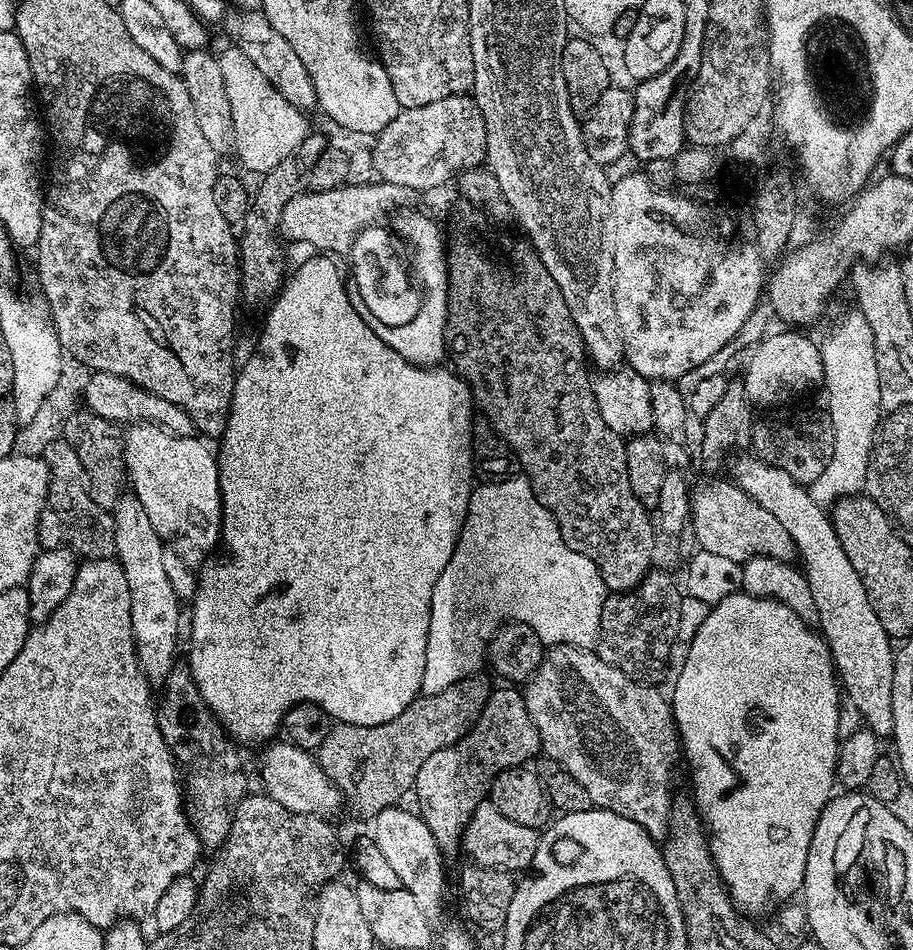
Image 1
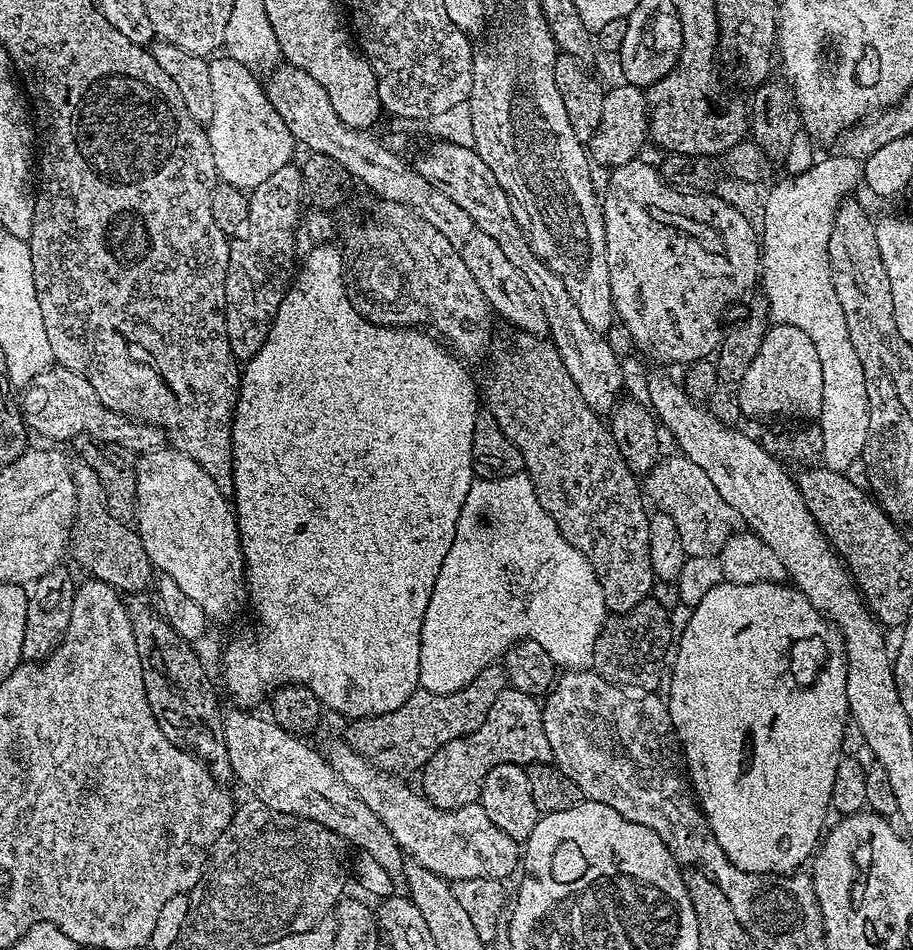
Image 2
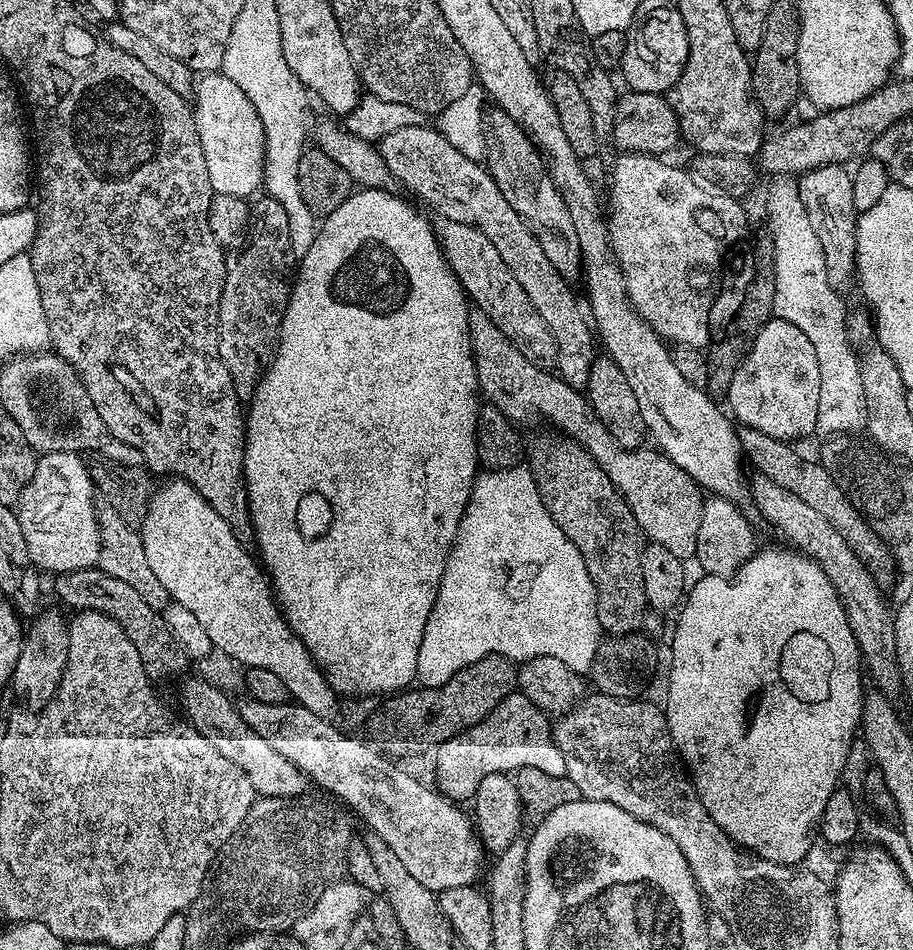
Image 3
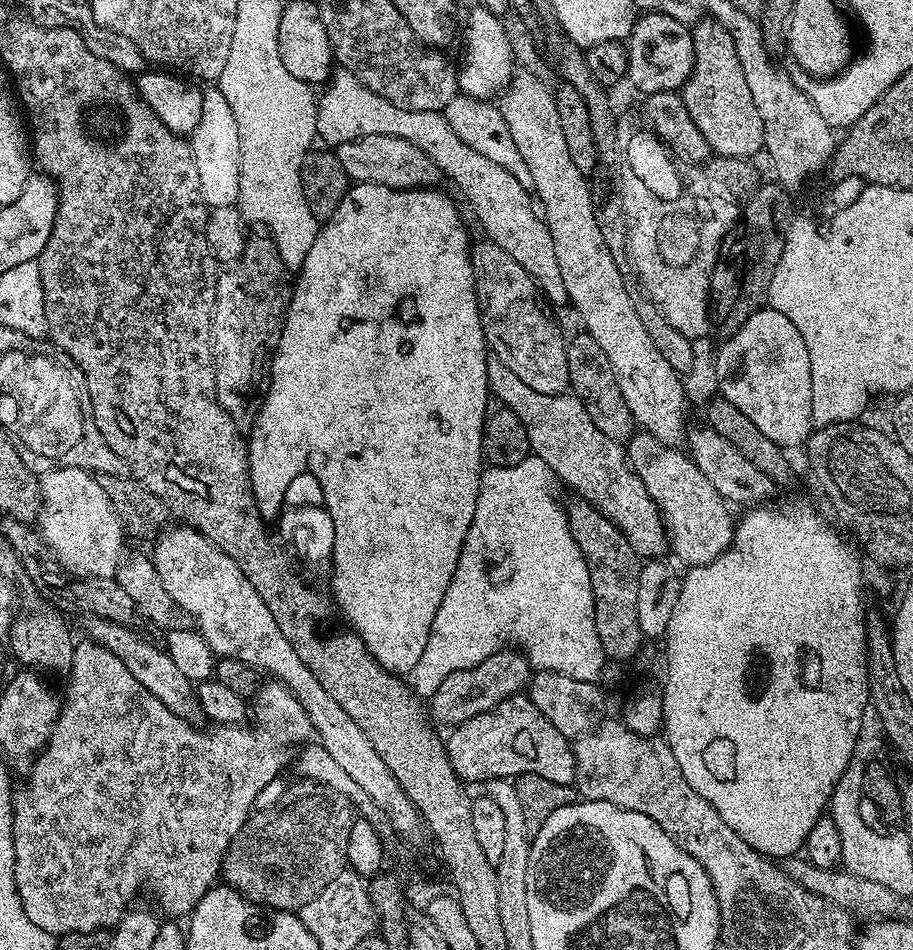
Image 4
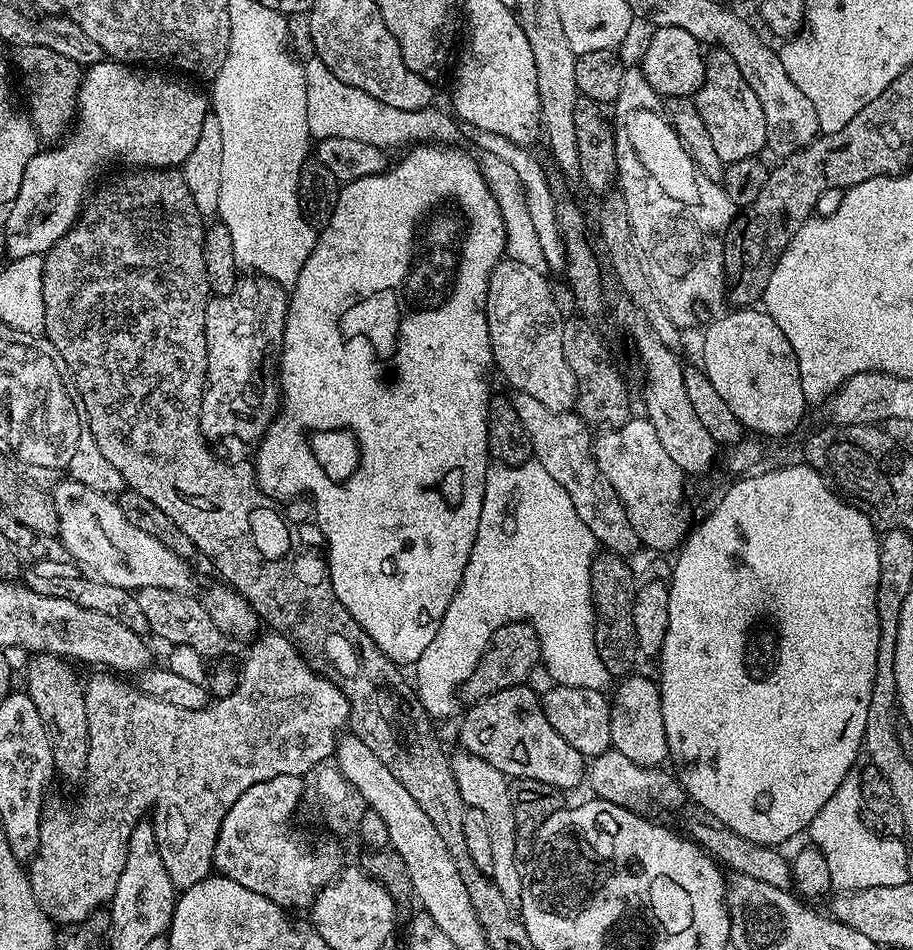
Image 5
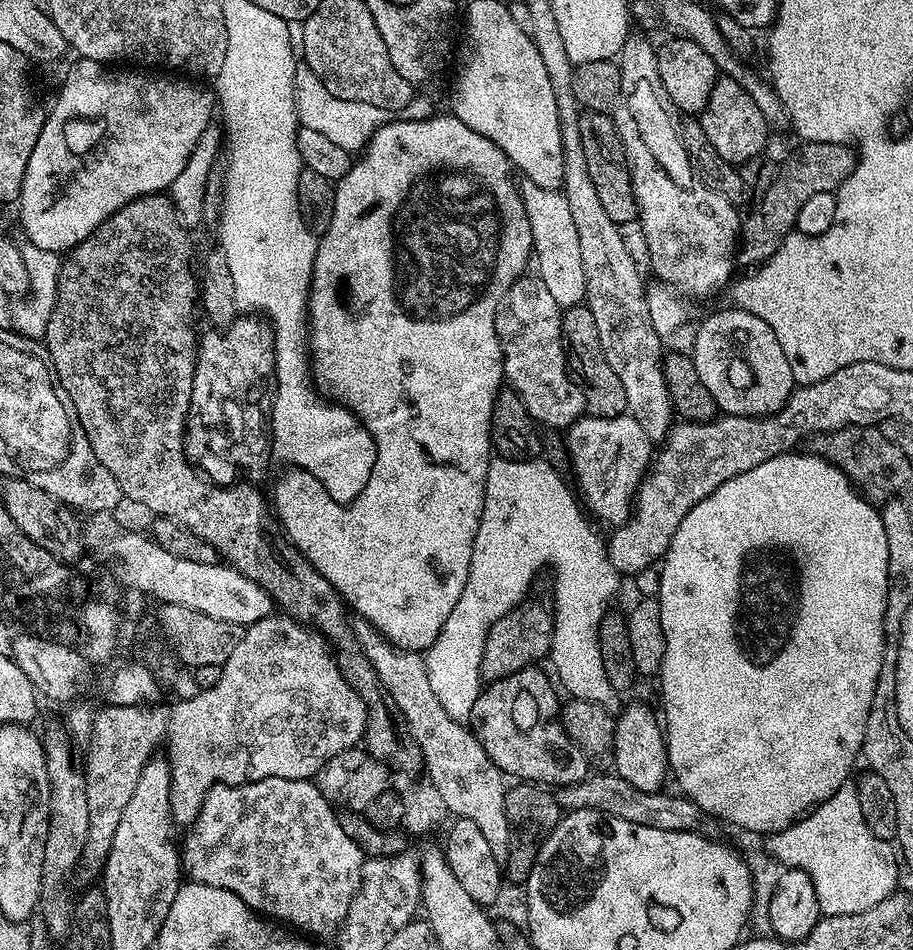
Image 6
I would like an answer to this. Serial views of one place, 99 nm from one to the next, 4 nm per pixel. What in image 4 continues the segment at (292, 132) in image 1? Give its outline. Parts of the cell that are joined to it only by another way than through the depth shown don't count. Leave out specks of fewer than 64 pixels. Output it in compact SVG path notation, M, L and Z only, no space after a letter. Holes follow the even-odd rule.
M208 86L203 89L202 118L190 134L194 162L198 166L198 182L204 195L204 203L209 209L230 206L238 201L238 174L240 173L240 135L238 122L221 94L219 87Z

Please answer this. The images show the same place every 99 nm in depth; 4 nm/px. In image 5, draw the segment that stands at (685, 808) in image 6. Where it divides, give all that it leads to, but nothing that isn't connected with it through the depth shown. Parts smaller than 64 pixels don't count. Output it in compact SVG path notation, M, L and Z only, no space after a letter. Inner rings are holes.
M692 806L684 814L687 835L721 865L732 868L730 870L733 873L758 878L758 882L767 882L769 886L786 889L793 887L792 865L787 855L780 856L781 849L779 847L750 842L750 838L742 838L742 834L734 834L734 830L730 830L725 824L718 822L718 818L714 818L714 814L710 814L705 808Z

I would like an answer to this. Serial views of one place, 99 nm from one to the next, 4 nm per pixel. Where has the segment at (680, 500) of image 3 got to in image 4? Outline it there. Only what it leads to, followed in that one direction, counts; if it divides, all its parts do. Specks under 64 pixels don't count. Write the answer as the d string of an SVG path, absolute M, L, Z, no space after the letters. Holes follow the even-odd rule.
M487 364L487 384L491 395L506 406L510 406L514 414L521 419L526 429L529 449L533 455L541 457L546 462L553 475L570 486L581 499L592 504L599 509L604 516L615 522L627 540L641 559L659 559L665 557L670 550L670 541L667 528L664 527L663 517L660 515L660 509L650 498L649 491L646 490L645 483L638 478L637 474L631 468L627 459L627 451L619 442L603 434L591 421L590 414L576 395L568 393L564 398L544 398L528 390L518 378L514 378L511 372L502 368L500 364Z

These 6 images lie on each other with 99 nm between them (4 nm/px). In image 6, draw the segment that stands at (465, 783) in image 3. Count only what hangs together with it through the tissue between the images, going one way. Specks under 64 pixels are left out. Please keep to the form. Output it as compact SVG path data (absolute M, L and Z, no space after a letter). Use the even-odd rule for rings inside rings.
M540 666L523 668L518 670L518 674L510 674L501 680L491 681L472 701L470 727L489 758L509 777L516 776L512 778L541 786L577 784L588 779L590 765L588 759L584 757L584 751L566 734L564 725L560 721L562 700L556 697L557 685L553 677L549 673L548 677L542 669L543 667Z

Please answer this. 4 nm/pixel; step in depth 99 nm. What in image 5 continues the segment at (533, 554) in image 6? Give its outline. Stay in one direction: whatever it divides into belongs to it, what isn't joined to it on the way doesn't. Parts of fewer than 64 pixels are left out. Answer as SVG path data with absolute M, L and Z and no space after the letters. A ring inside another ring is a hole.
M535 458L528 460L525 464L501 464L499 462L493 463L489 467L488 473L486 474L486 490L484 491L484 497L482 498L482 514L478 518L478 534L474 538L474 546L470 550L470 558L466 562L466 570L462 574L462 582L458 586L458 590L454 594L454 598L450 598L450 606L446 606L446 614L442 614L440 619L440 625L438 626L438 634L434 634L434 642L430 642L430 646L426 646L425 652L422 654L422 658L418 658L414 665L414 671L416 671L416 684L414 680L414 696L415 699L424 707L425 712L428 713L429 717L437 718L436 716L452 716L456 712L456 696L458 700L458 693L463 689L464 683L470 678L470 674L474 674L474 670L480 664L480 659L483 658L485 650L488 649L488 644L492 640L492 636L497 630L500 629L504 624L511 624L514 620L522 620L526 624L531 624L532 629L535 630L537 636L540 638L540 658L542 661L542 668L548 671L548 676L552 679L553 685L557 684L569 684L575 688L581 688L582 690L598 690L602 692L602 665L601 659L598 658L598 646L594 642L594 622L596 621L596 608L592 604L592 561L596 559L598 555L598 543L594 534L590 532L589 527L585 525L580 518L578 513L574 510L574 505L570 502L570 496L566 494L566 490L558 484L557 479L553 479L549 471L542 466L539 461Z

